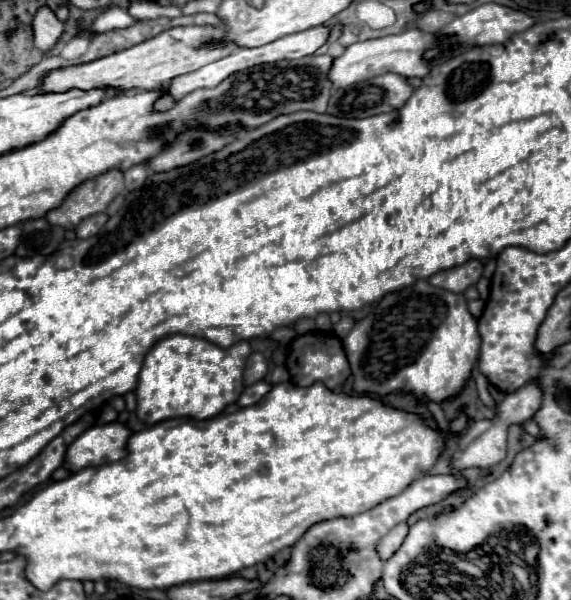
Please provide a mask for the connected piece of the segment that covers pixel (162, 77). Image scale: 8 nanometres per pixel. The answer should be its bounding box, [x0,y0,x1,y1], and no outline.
[37,27,239,93]

